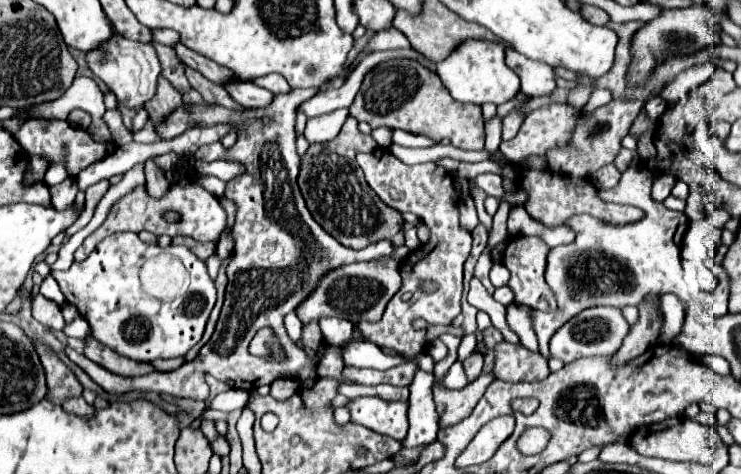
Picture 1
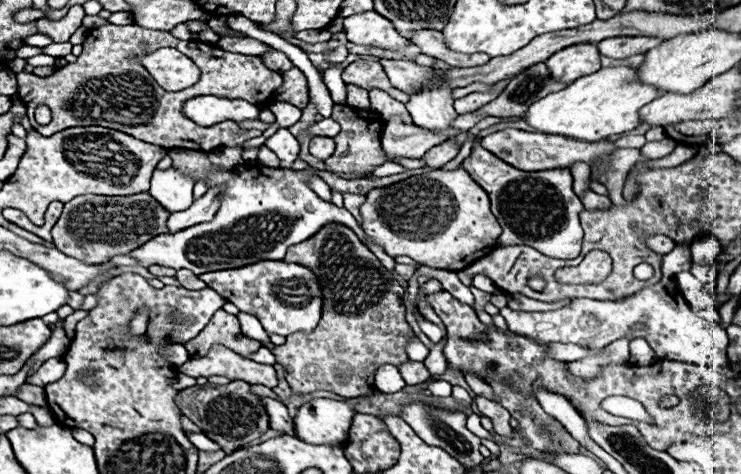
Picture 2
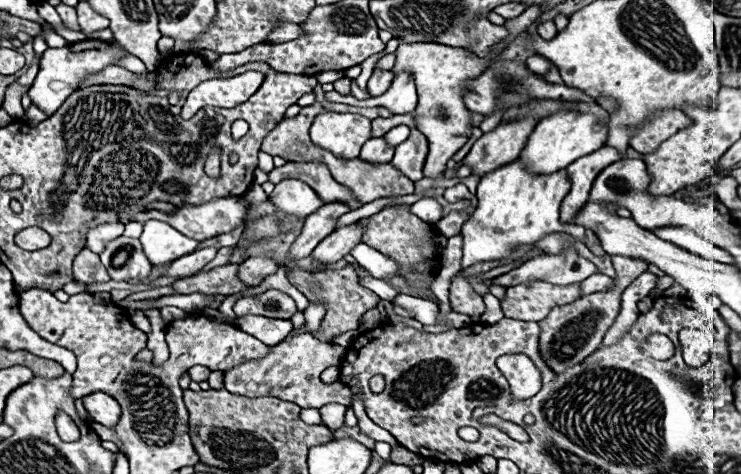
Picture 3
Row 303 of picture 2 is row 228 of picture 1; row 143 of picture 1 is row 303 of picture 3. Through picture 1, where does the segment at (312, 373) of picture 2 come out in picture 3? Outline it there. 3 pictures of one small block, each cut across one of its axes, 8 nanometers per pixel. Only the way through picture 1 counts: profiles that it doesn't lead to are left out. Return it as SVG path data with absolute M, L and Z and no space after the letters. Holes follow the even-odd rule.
M346 266L338 272L318 272L318 274L310 274L310 272L304 272L300 268L292 268L288 272L290 276L290 282L310 300L310 302L324 302L328 306L328 312L324 316L324 320L320 322L320 328L316 332L310 332L314 334L320 342L332 342L334 336L340 336L344 332L350 332L350 330L356 330L358 328L358 320L362 318L362 314L370 308L376 306L378 302L378 296L366 288L362 288L358 284L358 276L354 272L352 266Z

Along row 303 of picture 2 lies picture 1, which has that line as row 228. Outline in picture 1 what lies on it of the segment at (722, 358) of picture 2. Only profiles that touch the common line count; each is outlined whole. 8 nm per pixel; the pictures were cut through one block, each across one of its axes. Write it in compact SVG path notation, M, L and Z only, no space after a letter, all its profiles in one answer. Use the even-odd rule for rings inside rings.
M632 164L620 178L618 186L610 190L600 190L598 194L606 202L630 204L644 210L644 218L626 226L610 226L588 214L574 216L568 226L576 232L576 240L568 246L556 246L550 250L548 268L554 268L554 284L562 284L562 298L558 296L558 308L554 312L532 310L533 328L536 333L540 354L550 358L548 340L552 334L564 326L572 316L590 306L638 306L646 294L662 296L672 292L682 298L684 280L678 268L680 246L688 220L682 212L668 210L662 202L650 196L652 174L640 166Z

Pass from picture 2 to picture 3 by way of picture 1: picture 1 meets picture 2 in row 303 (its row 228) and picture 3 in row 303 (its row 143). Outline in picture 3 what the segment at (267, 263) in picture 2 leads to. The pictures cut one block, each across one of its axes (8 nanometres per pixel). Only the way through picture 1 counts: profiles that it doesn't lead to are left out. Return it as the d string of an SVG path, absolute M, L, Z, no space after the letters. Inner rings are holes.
M272 290L270 294L260 294L260 298L240 298L234 306L234 312L236 316L258 314L268 318L292 318L296 304L292 298L288 298L288 294Z

